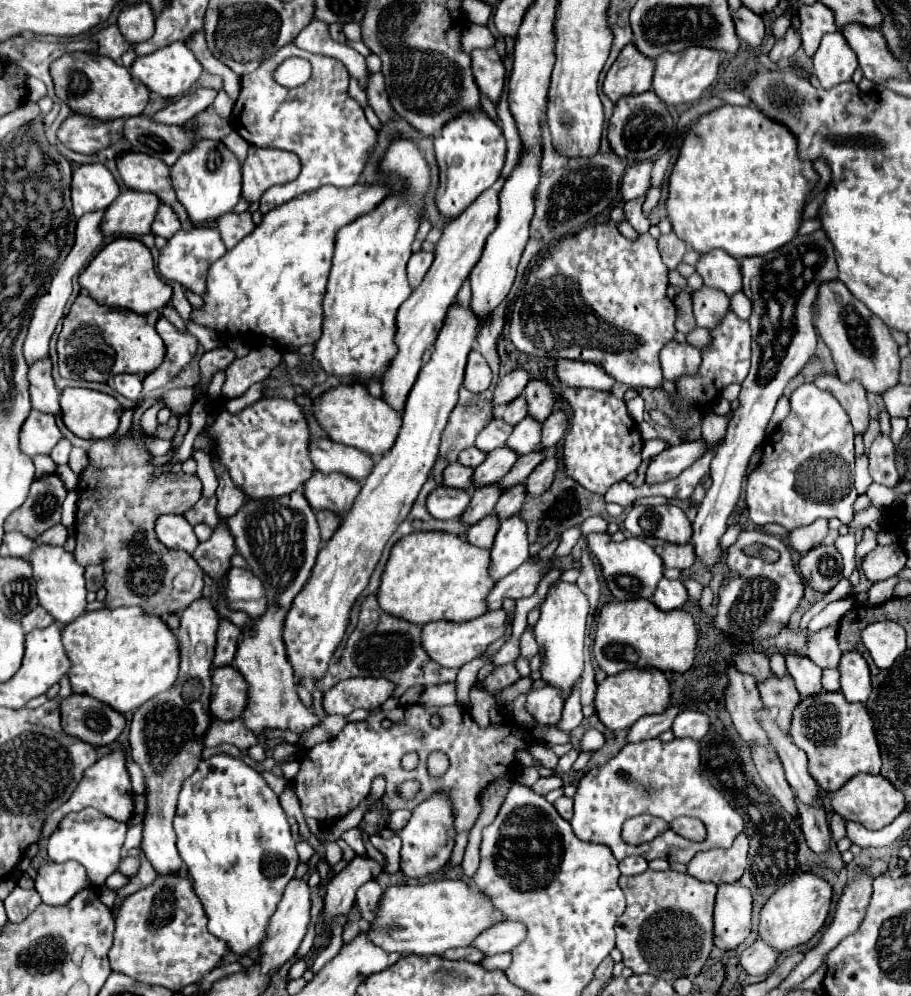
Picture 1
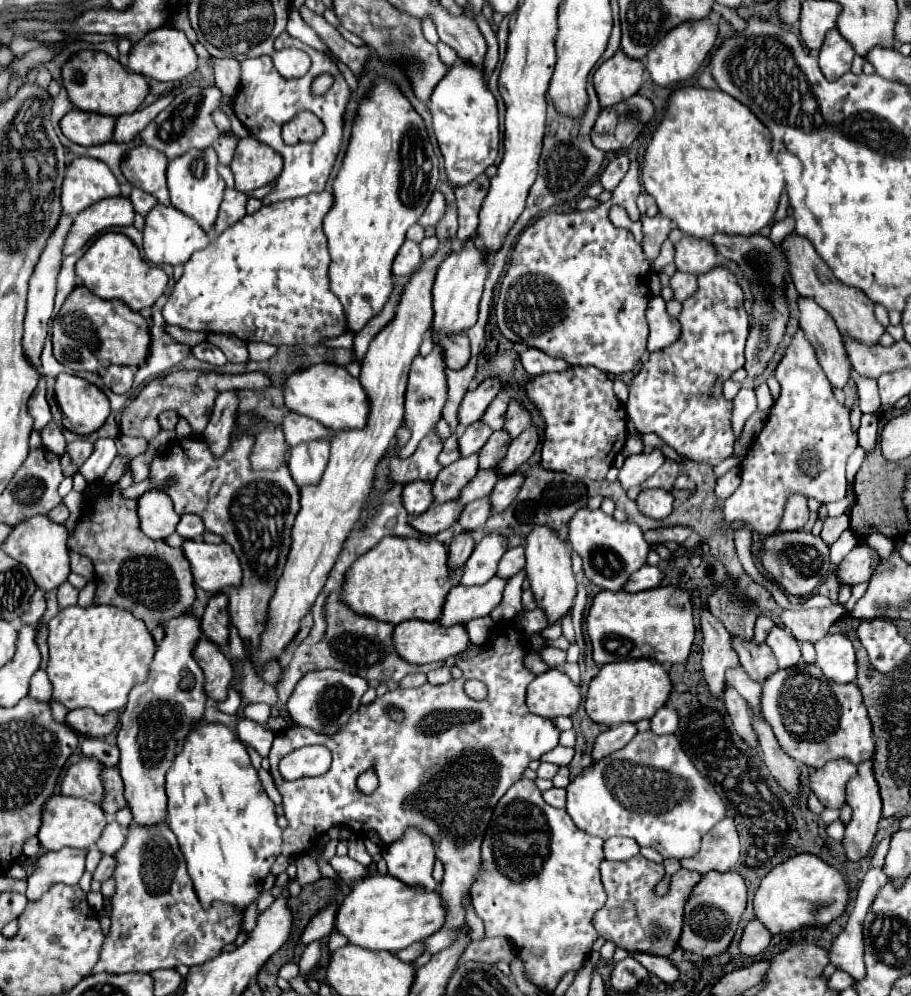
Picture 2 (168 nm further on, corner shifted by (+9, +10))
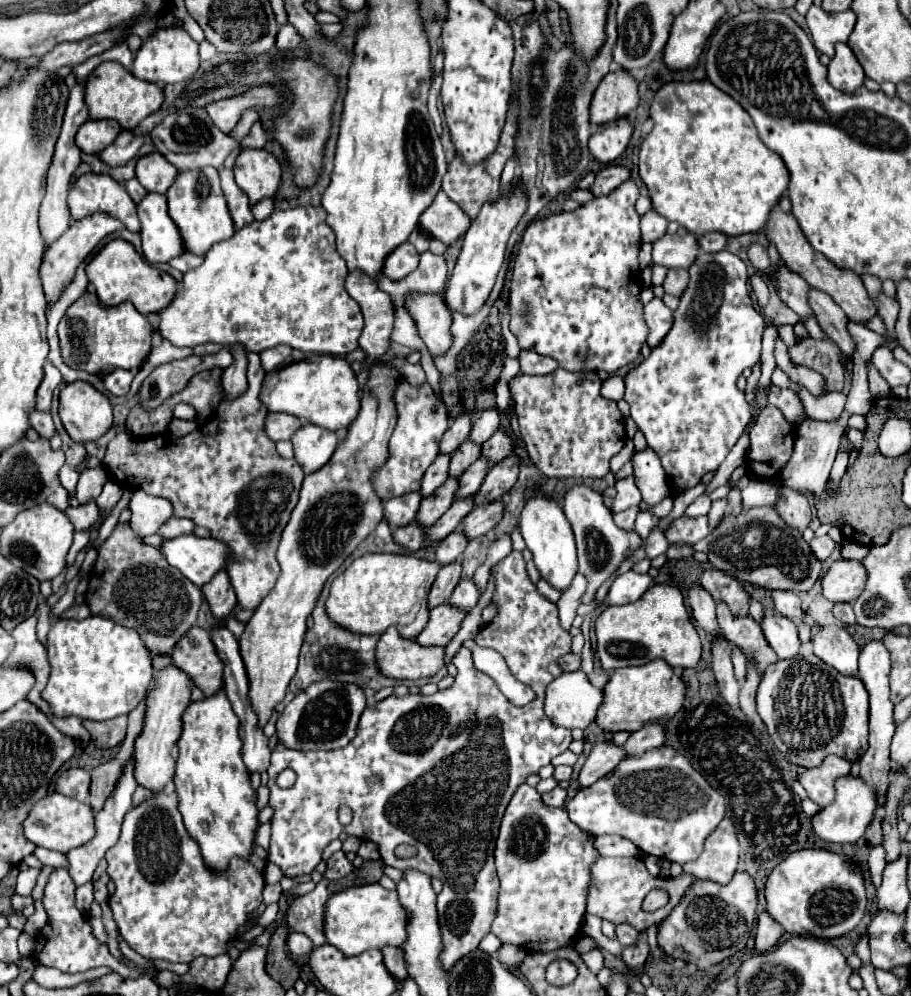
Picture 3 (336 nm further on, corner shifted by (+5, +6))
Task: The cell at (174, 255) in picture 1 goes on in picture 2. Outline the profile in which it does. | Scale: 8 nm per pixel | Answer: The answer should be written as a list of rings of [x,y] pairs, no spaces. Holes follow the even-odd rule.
[[[155,204],[147,216],[145,216],[145,226],[143,226],[143,252],[145,258],[153,264],[185,264],[193,252],[205,248],[209,244],[209,236],[193,222],[193,218],[181,214],[173,206],[163,206]]]

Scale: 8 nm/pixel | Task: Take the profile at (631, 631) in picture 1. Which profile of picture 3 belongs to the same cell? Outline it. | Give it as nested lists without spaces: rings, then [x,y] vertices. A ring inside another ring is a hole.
[[[653,584],[649,592],[629,606],[607,606],[595,620],[597,654],[605,670],[641,666],[651,660],[665,660],[669,666],[693,668],[701,658],[701,640],[691,624],[683,594],[677,586]]]

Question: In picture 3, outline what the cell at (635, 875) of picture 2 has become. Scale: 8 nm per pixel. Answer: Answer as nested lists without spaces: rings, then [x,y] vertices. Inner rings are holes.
[[[599,858],[597,864],[591,868],[591,888],[589,888],[589,898],[587,898],[587,912],[593,916],[599,916],[601,920],[609,920],[613,926],[629,924],[635,930],[645,932],[649,926],[659,926],[671,914],[671,910],[679,904],[685,890],[693,884],[693,880],[695,878],[685,872],[675,878],[673,876],[669,876],[669,878],[651,876],[641,858]],[[653,888],[667,890],[671,900],[665,908],[659,908],[655,912],[643,912],[641,902],[647,896],[647,892]]]

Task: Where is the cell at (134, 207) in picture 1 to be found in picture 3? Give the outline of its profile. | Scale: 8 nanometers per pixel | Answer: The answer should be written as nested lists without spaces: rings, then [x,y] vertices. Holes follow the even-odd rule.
[[[93,214],[89,218],[77,220],[71,224],[71,228],[49,246],[49,250],[43,256],[43,266],[41,266],[41,280],[43,280],[43,290],[45,290],[45,298],[49,304],[57,302],[63,288],[69,284],[69,280],[73,278],[77,266],[85,260],[85,256],[91,254],[91,250],[111,232],[121,230],[121,222],[117,222],[117,218],[109,218],[109,214]]]

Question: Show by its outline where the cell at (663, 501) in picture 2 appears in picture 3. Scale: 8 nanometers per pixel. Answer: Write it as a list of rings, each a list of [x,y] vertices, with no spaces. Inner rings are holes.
[[[647,448],[645,452],[635,452],[633,462],[635,462],[635,472],[633,472],[635,484],[641,490],[645,504],[655,506],[667,496],[671,496],[665,470],[661,468],[659,456],[651,448]]]

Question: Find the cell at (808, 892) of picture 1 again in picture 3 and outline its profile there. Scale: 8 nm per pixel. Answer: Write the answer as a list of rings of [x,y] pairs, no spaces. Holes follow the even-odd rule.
[[[797,850],[773,868],[765,884],[767,912],[789,934],[837,938],[851,932],[869,906],[859,868],[843,854],[827,850]]]

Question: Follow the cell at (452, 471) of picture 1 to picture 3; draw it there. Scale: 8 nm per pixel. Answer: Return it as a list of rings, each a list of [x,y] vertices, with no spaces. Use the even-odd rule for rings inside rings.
[[[403,380],[395,392],[395,402],[397,402],[399,420],[397,420],[397,426],[389,440],[389,460],[373,476],[377,494],[383,500],[421,490],[421,478],[423,478],[425,470],[433,464],[433,460],[437,458],[439,442],[447,430],[447,408],[433,394],[429,384],[425,384],[421,388],[411,388]]]

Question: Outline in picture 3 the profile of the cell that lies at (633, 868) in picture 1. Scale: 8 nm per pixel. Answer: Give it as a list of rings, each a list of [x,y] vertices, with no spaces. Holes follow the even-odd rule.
[[[597,836],[595,838],[595,848],[601,856],[629,856],[635,858],[641,852],[637,850],[637,846],[621,836]]]

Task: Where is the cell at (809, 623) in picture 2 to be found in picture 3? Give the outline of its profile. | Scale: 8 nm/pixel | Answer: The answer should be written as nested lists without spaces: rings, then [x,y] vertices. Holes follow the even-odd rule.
[[[775,590],[773,592],[773,602],[775,602],[775,610],[777,614],[785,614],[785,618],[793,620],[795,624],[799,622],[813,622],[809,618],[809,614],[801,608],[801,600],[797,600],[797,594],[793,592],[785,592],[785,590]]]

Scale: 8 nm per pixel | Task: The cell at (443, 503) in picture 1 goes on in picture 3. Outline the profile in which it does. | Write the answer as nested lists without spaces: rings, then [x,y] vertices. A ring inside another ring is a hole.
[[[409,492],[399,498],[391,498],[385,504],[385,518],[387,518],[389,526],[407,526],[407,524],[415,522],[419,504],[421,504],[419,492]]]

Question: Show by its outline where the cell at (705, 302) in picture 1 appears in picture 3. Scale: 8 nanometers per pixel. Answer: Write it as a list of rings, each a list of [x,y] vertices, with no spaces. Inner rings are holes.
[[[673,268],[673,270],[667,272],[667,278],[663,282],[663,290],[667,294],[673,294],[673,296],[681,298],[687,284],[689,284],[689,272],[681,270],[681,268]]]

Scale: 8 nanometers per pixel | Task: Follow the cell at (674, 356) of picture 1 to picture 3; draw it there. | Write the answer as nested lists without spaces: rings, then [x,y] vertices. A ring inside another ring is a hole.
[[[653,298],[649,304],[645,304],[645,322],[649,326],[649,346],[657,346],[665,334],[673,328],[673,312],[663,304],[661,298]]]

